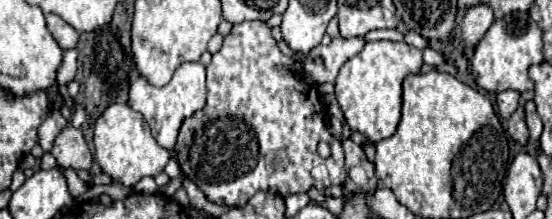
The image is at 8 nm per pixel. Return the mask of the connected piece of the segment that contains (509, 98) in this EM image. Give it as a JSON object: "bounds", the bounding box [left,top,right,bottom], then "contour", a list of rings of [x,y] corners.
{"bounds":[496,91,520,119],"contour":[[[502,91],[496,95],[496,105],[498,105],[498,113],[502,119],[508,119],[516,111],[518,99],[520,95],[516,91]]]}

